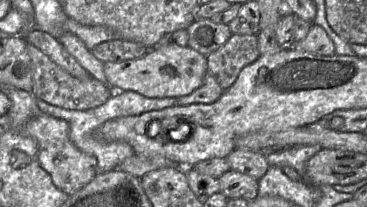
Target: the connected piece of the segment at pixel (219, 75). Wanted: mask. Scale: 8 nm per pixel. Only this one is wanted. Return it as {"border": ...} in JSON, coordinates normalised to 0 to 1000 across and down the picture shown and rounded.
{"border":[[[632,164],[599,232],[561,271],[567,353],[616,435],[643,391],[654,343],[706,271],[695,164]]]}

